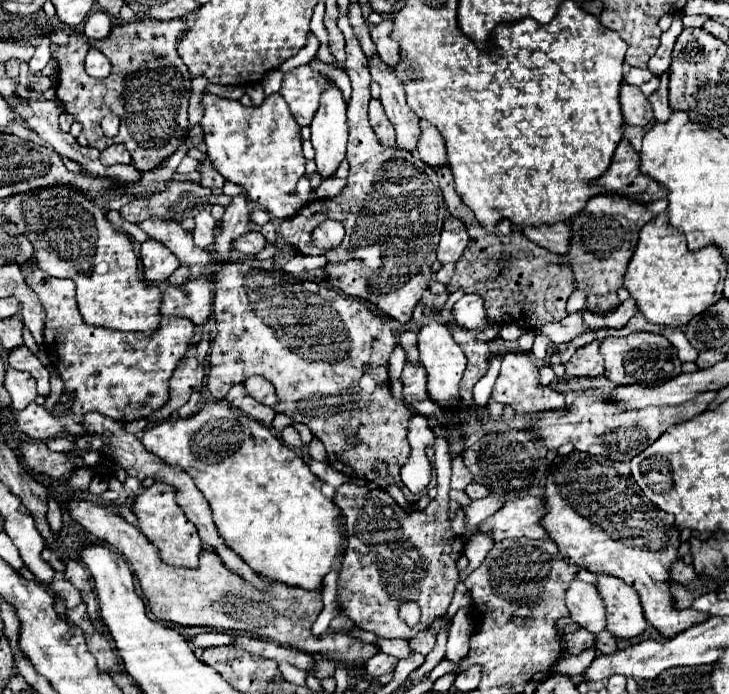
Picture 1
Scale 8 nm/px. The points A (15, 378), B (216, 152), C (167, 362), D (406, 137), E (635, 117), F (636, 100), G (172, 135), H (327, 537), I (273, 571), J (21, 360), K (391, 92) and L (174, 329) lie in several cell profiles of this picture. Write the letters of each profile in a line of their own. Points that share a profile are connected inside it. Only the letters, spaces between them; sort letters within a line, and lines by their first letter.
A
B
C L
D K
E F
G
H I
J

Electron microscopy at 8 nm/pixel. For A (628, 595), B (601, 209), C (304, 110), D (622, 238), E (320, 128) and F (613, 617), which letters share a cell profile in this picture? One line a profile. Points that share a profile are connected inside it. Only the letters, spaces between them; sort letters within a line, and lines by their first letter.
A F
B D
C
E

